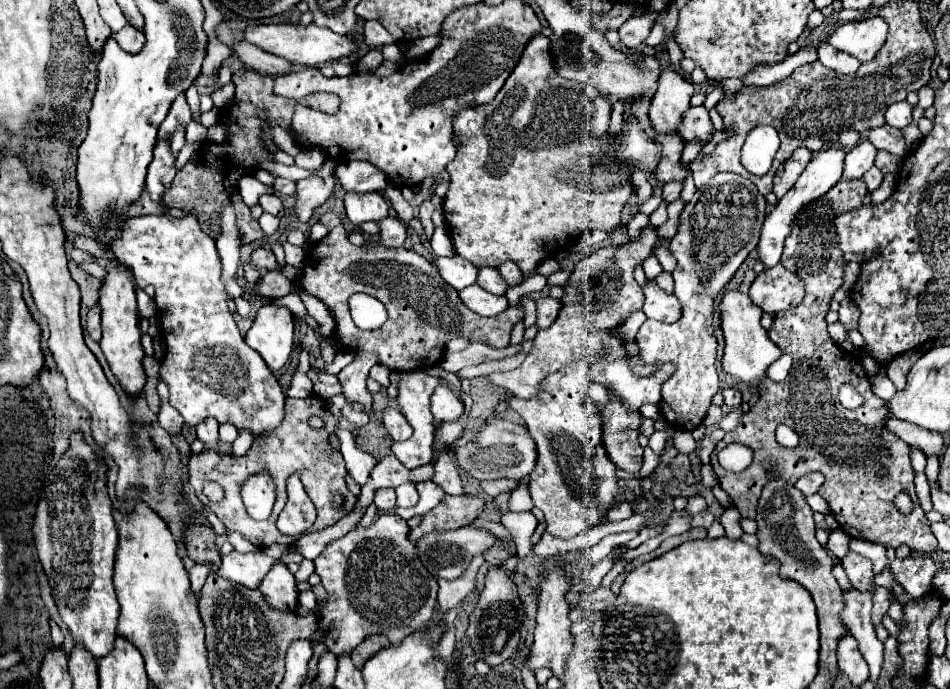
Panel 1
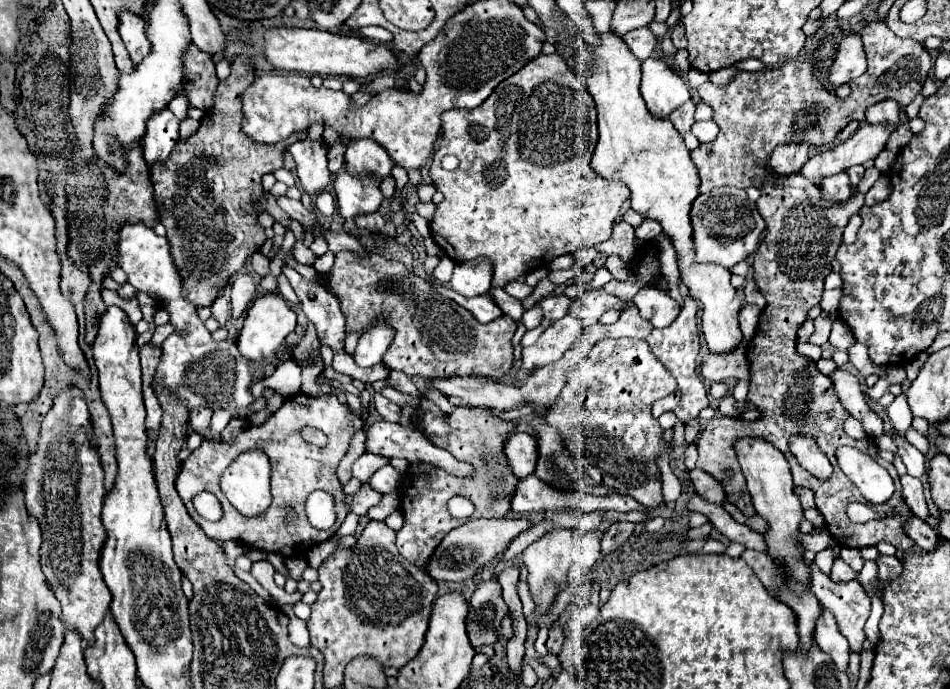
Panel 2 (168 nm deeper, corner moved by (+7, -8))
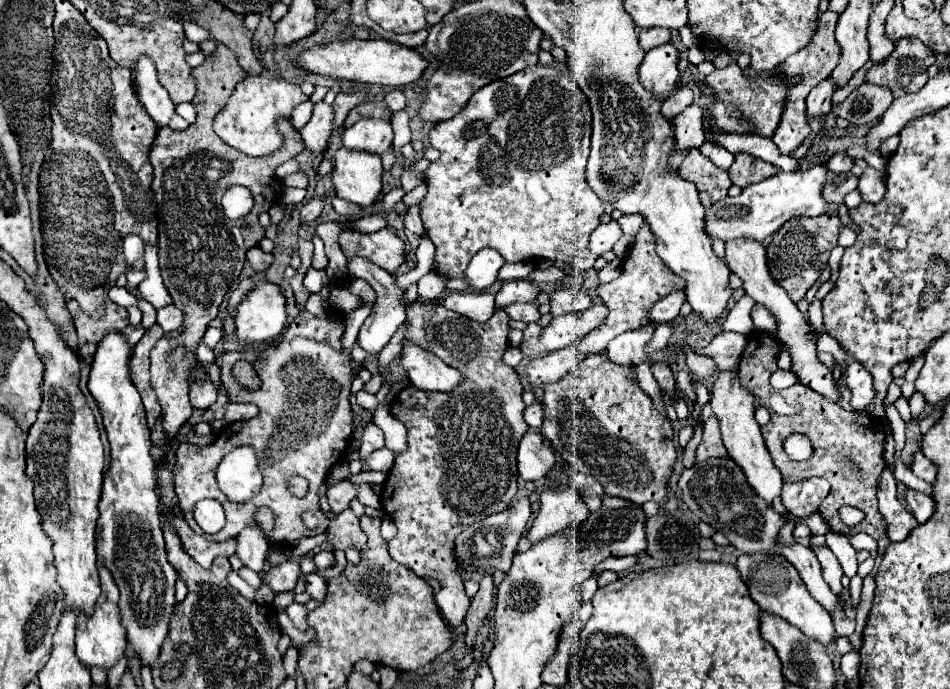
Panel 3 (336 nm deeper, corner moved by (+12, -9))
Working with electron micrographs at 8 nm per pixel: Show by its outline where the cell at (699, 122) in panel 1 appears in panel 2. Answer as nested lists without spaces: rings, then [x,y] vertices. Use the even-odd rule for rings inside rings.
[[[691,99],[689,103],[683,103],[677,111],[673,111],[673,115],[669,115],[669,119],[671,119],[671,123],[675,125],[675,129],[683,135],[683,133],[687,133],[689,129],[691,129],[691,125],[693,125],[693,113],[695,113],[695,101]]]

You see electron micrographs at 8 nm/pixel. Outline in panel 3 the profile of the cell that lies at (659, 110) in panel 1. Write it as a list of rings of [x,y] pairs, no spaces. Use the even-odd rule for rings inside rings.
[[[672,44],[648,50],[638,68],[640,84],[644,84],[656,100],[666,100],[676,94],[678,76],[678,50]]]

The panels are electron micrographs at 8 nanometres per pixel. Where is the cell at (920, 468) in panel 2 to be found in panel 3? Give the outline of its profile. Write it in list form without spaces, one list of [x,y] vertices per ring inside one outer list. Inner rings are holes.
[[[844,350],[844,356],[846,356],[844,380],[846,380],[846,386],[852,390],[852,402],[850,404],[856,410],[863,410],[876,400],[872,376],[868,374],[868,370],[860,368],[860,364],[856,364],[856,360],[846,350]]]

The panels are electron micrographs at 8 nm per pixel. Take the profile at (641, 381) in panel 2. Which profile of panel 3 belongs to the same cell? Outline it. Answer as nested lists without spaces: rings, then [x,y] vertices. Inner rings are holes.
[[[590,354],[556,384],[548,384],[548,388],[544,388],[542,434],[570,466],[594,476],[608,496],[618,496],[638,506],[650,500],[658,504],[664,502],[666,484],[676,462],[674,432],[670,422],[654,412],[650,396],[632,378],[632,366],[616,364],[604,354]]]

